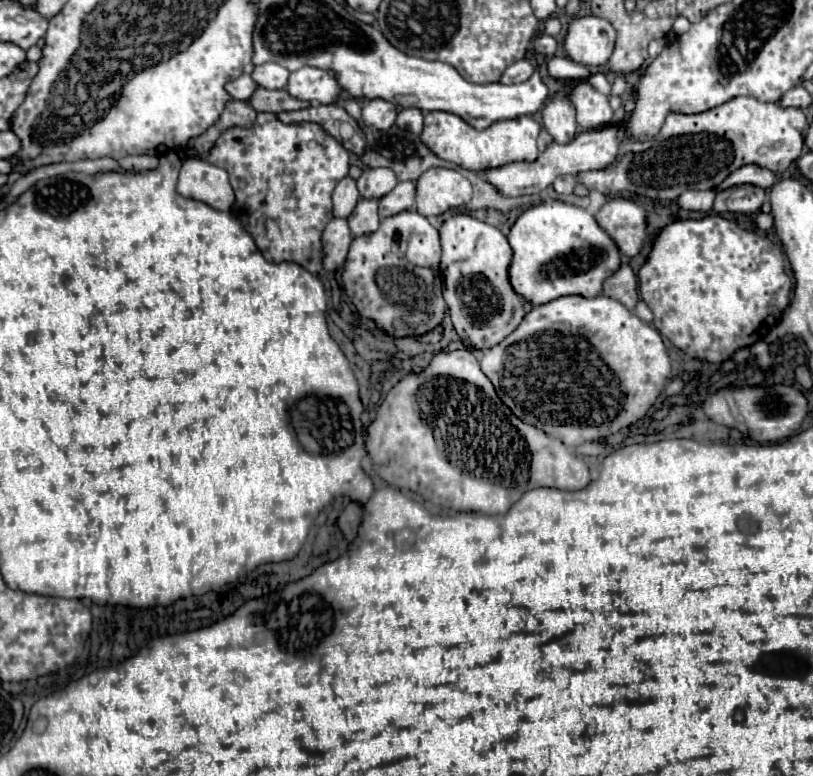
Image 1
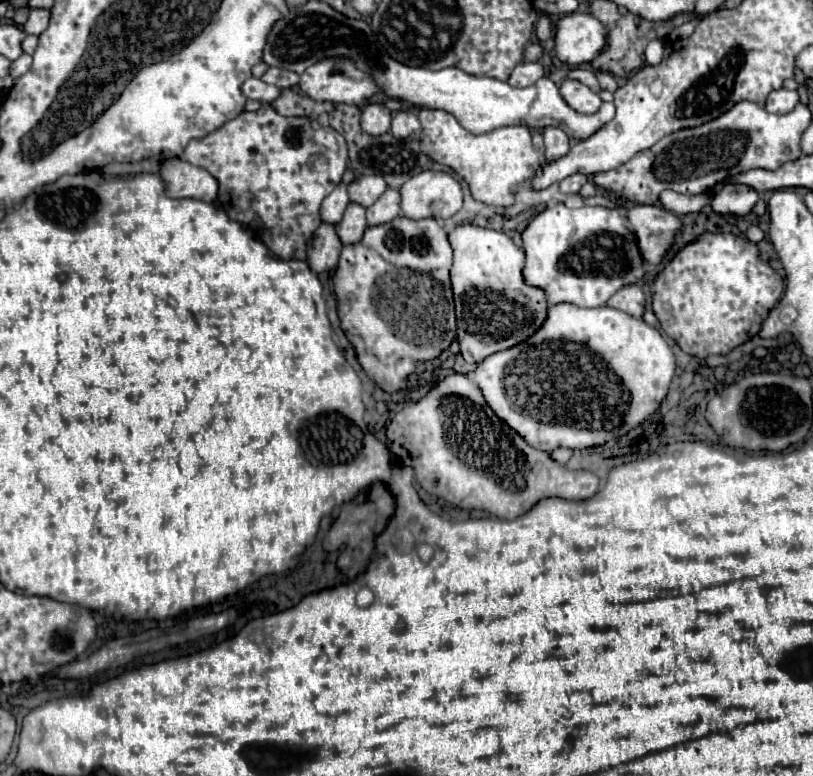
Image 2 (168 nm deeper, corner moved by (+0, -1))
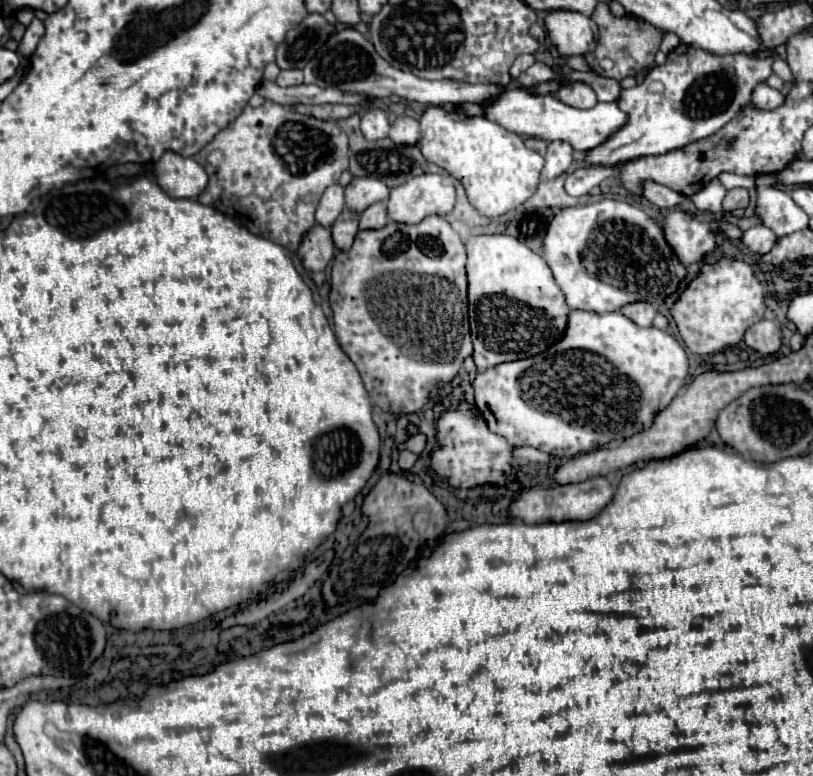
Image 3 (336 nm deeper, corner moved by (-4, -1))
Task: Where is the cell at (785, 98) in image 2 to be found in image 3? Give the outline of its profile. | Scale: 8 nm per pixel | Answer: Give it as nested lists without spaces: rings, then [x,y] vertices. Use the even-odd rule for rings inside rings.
[[[760,83],[754,87],[750,103],[758,109],[776,109],[776,107],[780,107],[780,103],[784,103],[784,95],[778,89],[772,89],[772,87]]]

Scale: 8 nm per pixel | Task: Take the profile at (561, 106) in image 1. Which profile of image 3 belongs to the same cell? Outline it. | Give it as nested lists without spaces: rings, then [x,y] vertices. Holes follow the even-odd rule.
[[[552,141],[548,143],[548,151],[544,155],[546,163],[544,163],[544,179],[552,181],[556,177],[560,177],[562,173],[566,173],[572,165],[572,155],[574,155],[574,149],[564,143],[564,141]]]

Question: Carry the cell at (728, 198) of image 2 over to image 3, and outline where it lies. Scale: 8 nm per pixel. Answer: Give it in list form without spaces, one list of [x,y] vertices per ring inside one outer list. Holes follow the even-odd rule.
[[[742,187],[732,189],[724,197],[724,211],[732,213],[736,209],[746,209],[748,207],[748,199],[750,199],[748,197],[748,189],[742,189]]]

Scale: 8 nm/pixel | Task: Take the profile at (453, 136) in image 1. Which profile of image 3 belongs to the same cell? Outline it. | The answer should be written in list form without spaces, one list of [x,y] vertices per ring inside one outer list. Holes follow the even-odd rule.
[[[432,107],[422,115],[420,129],[422,139],[418,145],[426,161],[456,177],[464,185],[468,201],[480,215],[500,217],[536,193],[544,159],[536,151],[526,149],[524,139],[502,125],[486,117],[460,119],[454,111]]]

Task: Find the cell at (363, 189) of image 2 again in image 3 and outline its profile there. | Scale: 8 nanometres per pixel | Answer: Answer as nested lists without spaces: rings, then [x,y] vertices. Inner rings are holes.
[[[354,177],[346,191],[344,191],[344,199],[346,199],[346,207],[352,213],[362,213],[364,209],[368,209],[372,203],[378,201],[386,201],[388,199],[388,187],[384,183],[380,183],[378,179],[372,177]]]

